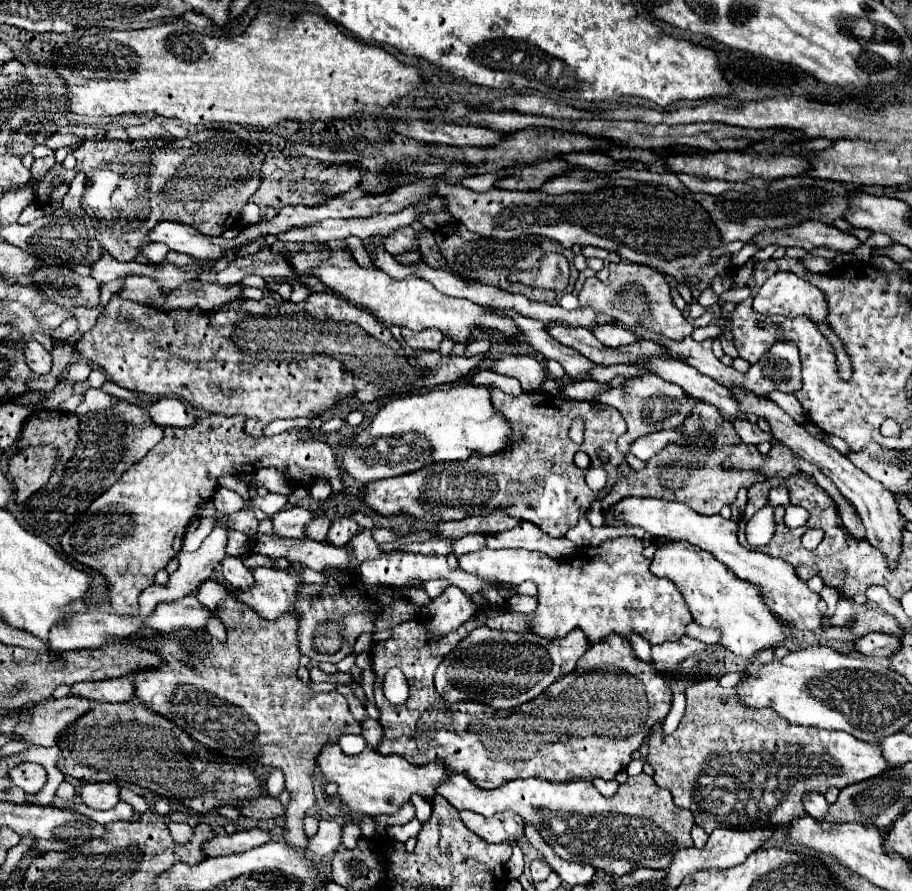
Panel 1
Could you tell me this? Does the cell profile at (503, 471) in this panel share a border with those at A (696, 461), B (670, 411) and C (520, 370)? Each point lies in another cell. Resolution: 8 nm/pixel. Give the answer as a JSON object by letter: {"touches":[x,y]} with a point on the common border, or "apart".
{"A":{"touches":[615,481]},"B":{"touches":[622,432]},"C":{"touches":[532,391]}}

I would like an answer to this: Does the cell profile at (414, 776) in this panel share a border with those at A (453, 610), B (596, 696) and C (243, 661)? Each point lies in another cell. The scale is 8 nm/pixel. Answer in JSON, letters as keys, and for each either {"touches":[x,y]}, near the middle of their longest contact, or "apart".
{"A":"apart","B":{"touches":[411,761]},"C":{"touches":[321,747]}}

